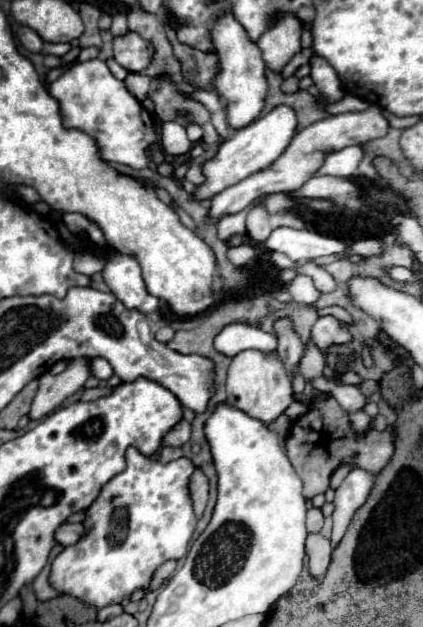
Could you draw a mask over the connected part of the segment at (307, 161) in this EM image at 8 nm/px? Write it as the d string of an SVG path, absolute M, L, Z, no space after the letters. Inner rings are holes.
M370 105L364 111L354 111L354 113L342 113L342 115L332 115L328 119L322 119L304 131L296 133L288 149L266 169L246 177L244 181L238 181L236 185L230 185L222 193L218 193L212 199L210 215L212 217L222 217L222 215L232 215L240 213L246 207L254 205L262 195L268 193L278 193L278 191L288 191L288 189L298 189L308 177L312 177L312 169L320 165L320 149L342 149L344 145L356 145L356 143L368 143L372 139L384 137L390 131L390 123L384 117L382 109L378 105Z

